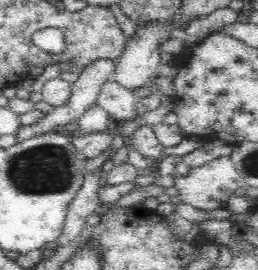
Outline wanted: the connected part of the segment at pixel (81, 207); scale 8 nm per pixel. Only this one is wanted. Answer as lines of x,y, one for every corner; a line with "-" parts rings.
97,171
91,177
84,179
82,188
75,194
74,200
69,204
69,209
64,221
63,235
57,240
59,244
67,243
81,232
81,227
101,202
98,198
100,188
98,182
103,172

